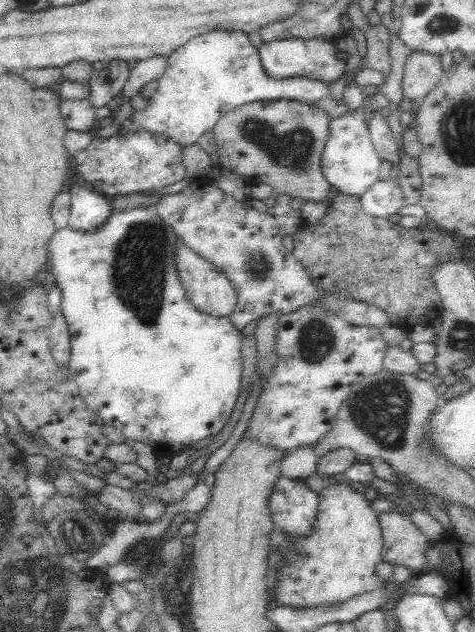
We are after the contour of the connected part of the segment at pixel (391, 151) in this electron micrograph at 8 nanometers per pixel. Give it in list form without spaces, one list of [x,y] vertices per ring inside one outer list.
[[[377,108],[372,111],[371,121],[368,123],[370,137],[381,159],[389,161],[398,169],[400,152],[397,151],[397,141],[393,137],[393,131],[389,128],[387,118]]]

